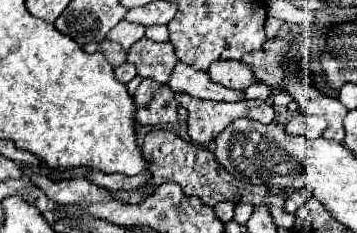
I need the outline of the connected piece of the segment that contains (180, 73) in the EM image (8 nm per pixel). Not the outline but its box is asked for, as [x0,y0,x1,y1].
[168,62,244,102]

